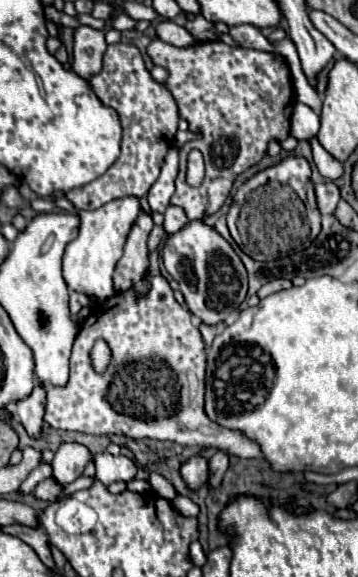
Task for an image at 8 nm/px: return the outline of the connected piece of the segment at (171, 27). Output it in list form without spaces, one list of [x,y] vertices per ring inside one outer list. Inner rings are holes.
[[[161,21],[157,25],[157,37],[175,47],[191,47],[193,43],[197,43],[195,37],[185,27],[181,27],[173,21]]]

